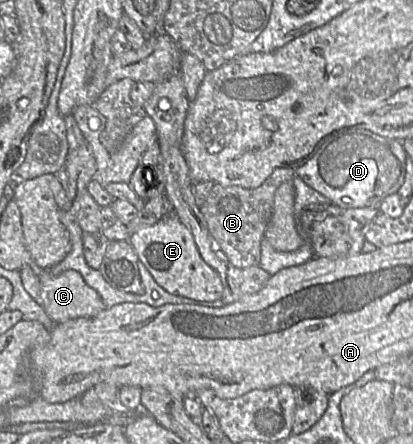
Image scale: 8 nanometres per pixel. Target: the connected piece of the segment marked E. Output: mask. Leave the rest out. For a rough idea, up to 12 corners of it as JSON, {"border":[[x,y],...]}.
{"border":[[175,215],[131,232],[141,264],[170,294],[221,299],[219,274]]}

